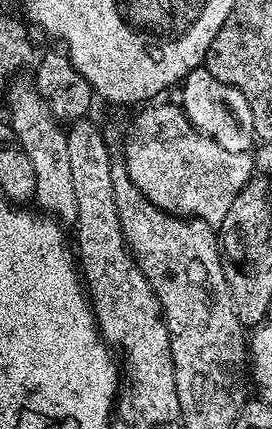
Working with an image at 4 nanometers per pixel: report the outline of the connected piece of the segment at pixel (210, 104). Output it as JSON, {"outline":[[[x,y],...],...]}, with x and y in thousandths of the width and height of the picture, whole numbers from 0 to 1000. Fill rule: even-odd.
{"outline":[[[728,159],[680,179],[662,210],[658,245],[691,270],[695,287],[732,310],[790,326],[790,336],[805,336],[805,345],[827,345],[835,354],[904,354],[919,347],[915,338],[938,331],[930,273],[923,252],[879,205],[820,196],[790,186],[768,163]]]}

